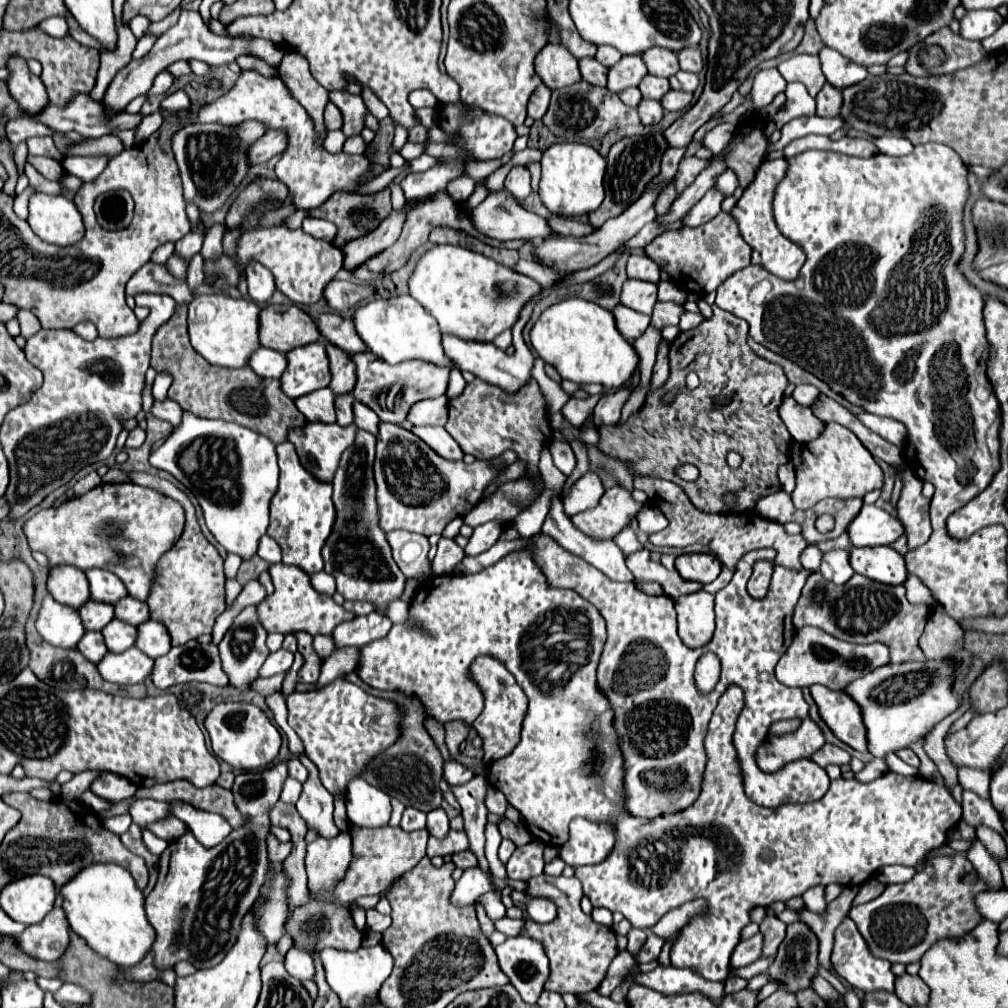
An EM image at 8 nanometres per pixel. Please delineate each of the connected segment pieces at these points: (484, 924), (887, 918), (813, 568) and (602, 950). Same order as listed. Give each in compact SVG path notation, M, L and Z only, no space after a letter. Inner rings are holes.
M475 904L475 910L477 910L477 916L479 916L479 922L481 922L481 930L483 934L489 938L493 932L495 932L495 926L493 926L493 920L487 916L483 904Z
M937 856L931 858L913 880L905 884L889 884L875 900L855 906L857 928L871 954L893 964L913 964L919 962L935 942L945 938L963 938L967 932L971 932L981 920L973 896L979 890L987 890L983 880L979 880L975 886L961 880L963 874L971 870L973 866L965 856Z
M807 546L801 554L801 564L807 572L817 572L819 564L821 564L821 558L823 558L823 552L817 546Z
M535 876L529 882L527 892L533 896L547 896L557 904L557 918L549 924L537 924L527 922L525 932L529 938L539 940L551 960L551 976L545 982L545 990L551 992L571 992L571 994L587 994L595 990L601 980L605 978L605 972L611 964L611 960L617 956L617 942L615 932L609 926L597 924L589 914L581 910L581 882L577 878L565 878L565 876Z

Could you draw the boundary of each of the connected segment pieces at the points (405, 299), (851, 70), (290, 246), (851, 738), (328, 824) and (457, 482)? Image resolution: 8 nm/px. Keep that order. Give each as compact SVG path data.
M409 294L395 296L389 300L375 300L367 306L361 306L355 316L355 330L359 332L361 340L371 348L373 354L383 358L389 364L399 364L405 360L427 360L429 364L445 366L449 370L457 368L451 358L443 352L441 330L431 314Z
M825 46L819 52L819 60L821 60L827 82L833 84L835 88L847 88L847 86L859 84L861 80L867 78L867 68L863 68L861 64L853 66L851 60L847 60L843 54L835 52L833 48Z
M265 198L261 200L259 206L255 206L243 220L241 224L241 234L237 238L237 246L235 246L235 258L231 258L229 254L223 252L223 256L219 256L219 260L205 260L203 270L205 276L211 276L213 280L223 280L229 286L239 284L241 276L245 274L245 268L251 260L261 262L263 266L267 266L273 276L275 276L275 284L277 288L295 304L315 304L321 296L323 296L323 288L335 278L335 274L341 270L343 266L343 252L339 248L335 248L333 244L329 244L327 240L315 240L313 236L307 236L301 228L291 230L285 222L281 222L279 226L271 226L271 228L261 228L261 220L267 212L281 208L281 202Z
M821 684L811 686L811 694L819 706L819 714L833 734L859 752L867 752L867 728L859 704L845 690L831 690Z
M307 752L297 754L297 758L309 770L309 778L303 784L303 792L297 802L297 810L305 818L309 828L319 830L319 836L333 838L339 834L337 826L333 824L333 794L327 788L323 788L319 780L319 770L315 768L315 762L309 760Z
M381 422L373 470L383 532L409 530L429 538L431 534L441 534L453 518L467 516L481 502L487 486L505 472L505 466L493 466L491 460L475 460L473 464L443 460L423 440L417 440L411 430Z

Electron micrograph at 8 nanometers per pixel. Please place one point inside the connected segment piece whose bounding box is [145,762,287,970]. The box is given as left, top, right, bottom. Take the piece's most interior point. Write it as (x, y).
(201, 895)

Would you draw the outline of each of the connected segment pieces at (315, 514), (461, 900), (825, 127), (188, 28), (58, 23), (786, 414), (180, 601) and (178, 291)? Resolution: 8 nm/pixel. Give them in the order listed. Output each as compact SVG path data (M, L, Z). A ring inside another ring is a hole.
M289 440L277 444L277 456L279 456L281 478L279 478L279 488L271 500L271 524L267 528L267 534L275 538L275 542L281 546L283 564L299 566L307 574L321 572L323 570L321 548L335 524L335 504L331 500L333 488L331 484L315 480L299 464L295 446Z
M479 866L466 869L463 876L456 881L455 890L451 894L451 904L455 906L467 906L467 904L475 904L475 900L481 894L489 892L489 890L503 890L505 887L511 886L515 890L523 891L527 884L525 881L501 880L493 875L486 874Z
M813 114L813 116L799 116L795 120L787 122L781 128L781 134L783 134L781 140L777 144L771 144L767 152L771 152L771 150L783 150L785 144L789 144L795 138L807 136L807 134L825 134L825 136L831 136L843 124L845 122L841 118L821 118L817 114Z
M183 10L181 12L181 18L179 22L169 28L157 42L155 46L149 50L149 54L145 54L141 60L131 60L123 70L117 72L117 76L113 78L113 82L109 84L107 92L105 92L105 110L107 112L119 112L119 110L125 110L125 106L139 94L147 92L153 84L153 78L165 70L169 64L177 62L177 60L189 60L189 58L197 58L197 60L203 60L205 64L209 66L219 66L219 64L229 64L233 62L239 54L255 54L259 56L261 60L265 60L267 64L271 66L279 66L283 54L281 54L283 48L279 48L277 44L269 42L269 40L263 40L263 38L253 38L253 40L239 40L239 38L225 38L225 36L217 36L213 34L201 20L199 12L193 12L193 10Z
M47 18L37 28L51 38L63 38L67 34L67 22L63 18Z
M785 396L779 406L779 416L787 430L791 432L792 438L800 444L814 440L823 430L823 422L813 416L811 408L801 406L795 402L793 396Z
M129 472L129 480L139 486L153 488L165 496L171 496L173 500L179 500L179 504L185 508L185 530L177 544L163 554L163 558L157 564L157 582L151 588L151 594L147 598L147 606L151 610L151 618L165 624L173 646L185 644L191 638L197 638L201 634L211 634L215 618L225 610L225 574L223 574L223 558L207 542L203 536L197 518L195 508L191 500L169 480L161 480L159 476L151 476L145 472Z
M147 262L127 282L127 288L125 288L127 296L135 296L141 292L169 294L171 298L177 300L177 304L193 300L193 294L187 288L187 282L173 278L163 264L155 264L155 262Z

